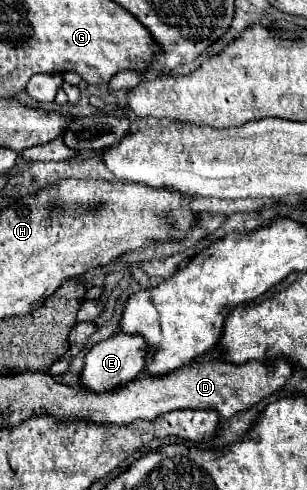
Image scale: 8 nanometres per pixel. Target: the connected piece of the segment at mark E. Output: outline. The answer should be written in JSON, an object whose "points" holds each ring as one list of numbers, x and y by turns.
{"points":[[120,332,104,342,98,342,86,354,86,364,82,370,80,384,86,384,90,390,104,392,104,390,112,390,118,384,132,382,134,378,140,376,142,370,146,370,146,356,148,356,148,346,140,334,122,334]]}

